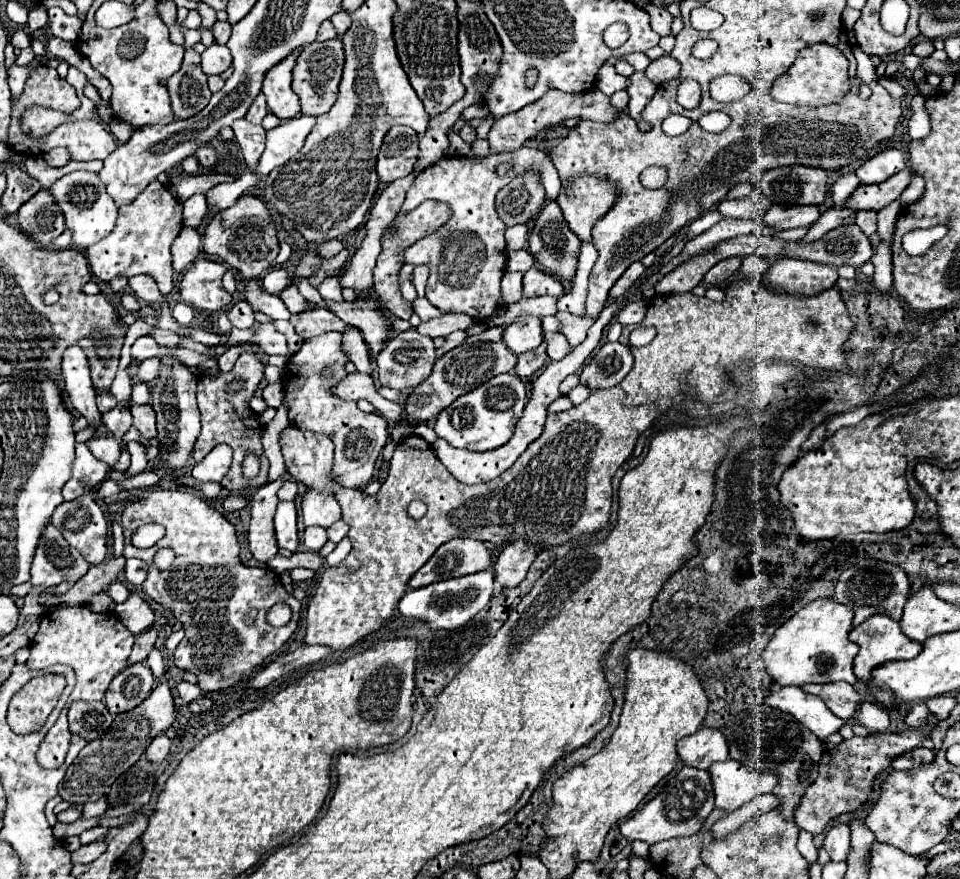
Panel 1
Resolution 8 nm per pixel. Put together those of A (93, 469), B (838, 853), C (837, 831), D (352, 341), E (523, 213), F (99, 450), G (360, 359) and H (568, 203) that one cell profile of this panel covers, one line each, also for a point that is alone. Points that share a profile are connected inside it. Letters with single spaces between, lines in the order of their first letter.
A
B C
D G
E
F
H

